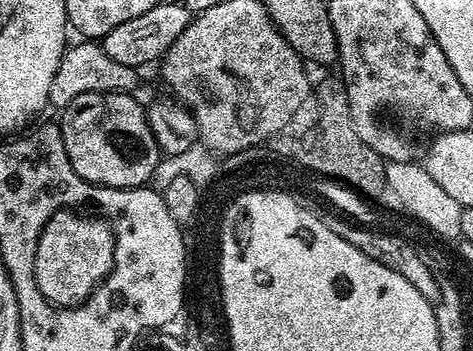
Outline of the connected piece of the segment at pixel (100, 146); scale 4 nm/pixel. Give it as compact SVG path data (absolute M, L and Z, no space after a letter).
M84 93L64 106L62 113L65 114L59 118L63 143L67 147L71 167L75 167L84 181L112 189L136 189L152 182L153 172L163 154L149 126L146 106L140 105L135 98L133 93Z

